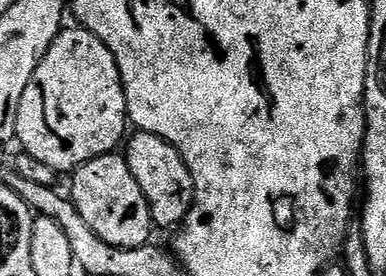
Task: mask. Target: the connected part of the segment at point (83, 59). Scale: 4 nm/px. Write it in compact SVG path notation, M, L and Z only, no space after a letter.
M62 27L51 50L35 66L17 111L20 147L59 174L72 173L95 158L116 153L127 136L125 91L111 50L87 29L69 27Z

